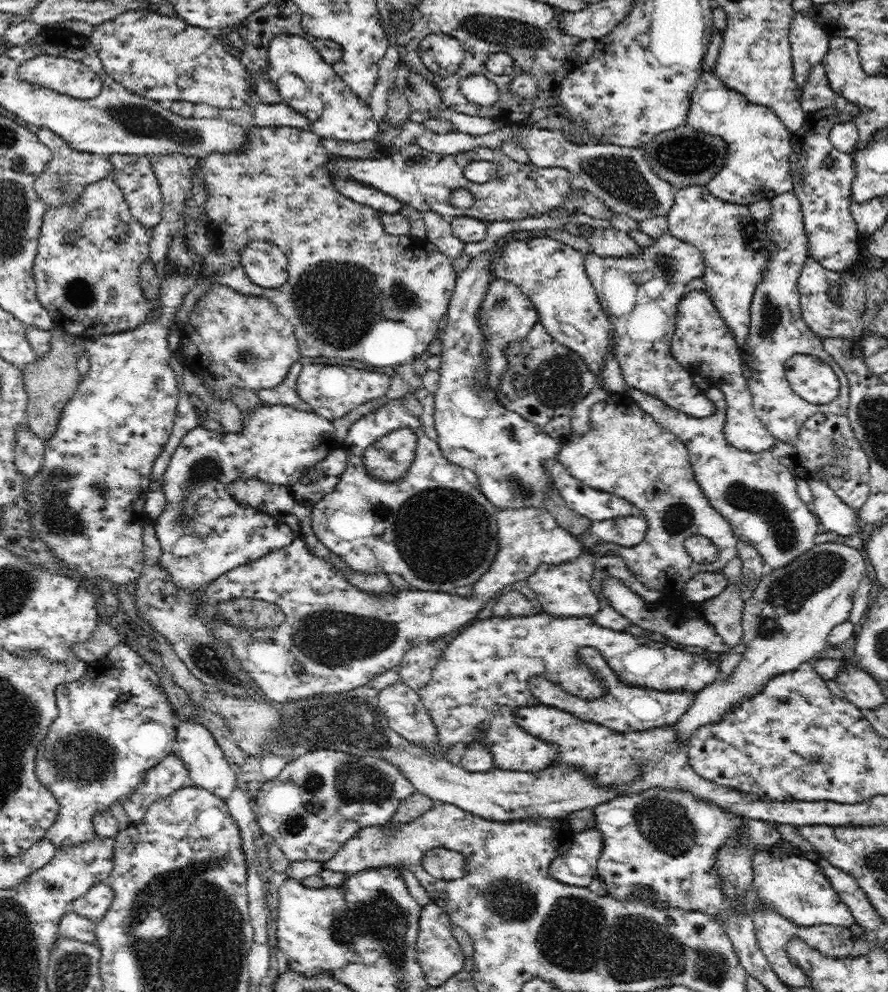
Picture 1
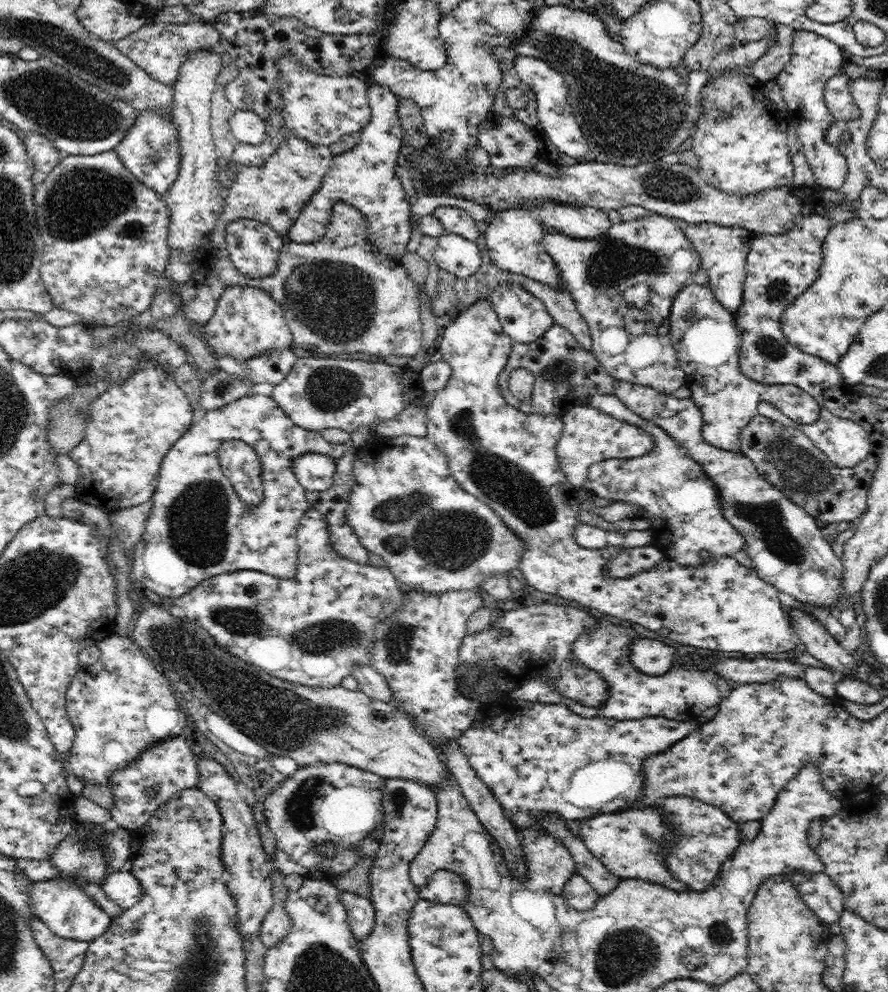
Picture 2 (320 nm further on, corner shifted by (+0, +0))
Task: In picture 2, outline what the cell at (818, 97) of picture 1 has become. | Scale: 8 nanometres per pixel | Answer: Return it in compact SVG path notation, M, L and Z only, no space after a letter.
M842 71L826 82L823 95L828 111L836 121L856 120L861 115L861 110L848 89L848 76Z

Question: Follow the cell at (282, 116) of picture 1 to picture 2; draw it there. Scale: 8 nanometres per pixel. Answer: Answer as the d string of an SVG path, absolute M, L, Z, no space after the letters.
M237 109L228 124L230 132L239 142L259 145L266 138L267 121L254 111Z

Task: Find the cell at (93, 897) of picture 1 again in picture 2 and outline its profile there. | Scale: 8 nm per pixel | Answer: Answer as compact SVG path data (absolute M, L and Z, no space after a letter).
M127 868L110 873L100 880L100 885L108 898L116 902L123 911L138 903L142 896L140 881Z

